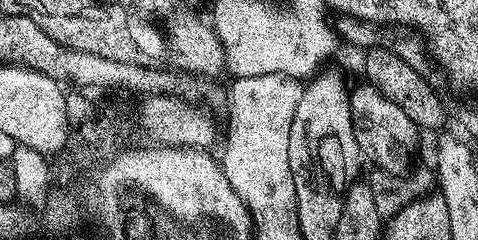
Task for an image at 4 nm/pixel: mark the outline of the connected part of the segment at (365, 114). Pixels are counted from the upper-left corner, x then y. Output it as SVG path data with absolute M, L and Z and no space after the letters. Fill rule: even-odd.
M368 83L361 84L350 89L350 114L354 124L354 138L365 160L367 157L374 167L387 174L397 174L407 168L405 165L413 159L414 152L418 149L418 124L408 119L408 115L404 115L404 110L396 107L392 99L384 99L384 95L376 91L376 87Z

